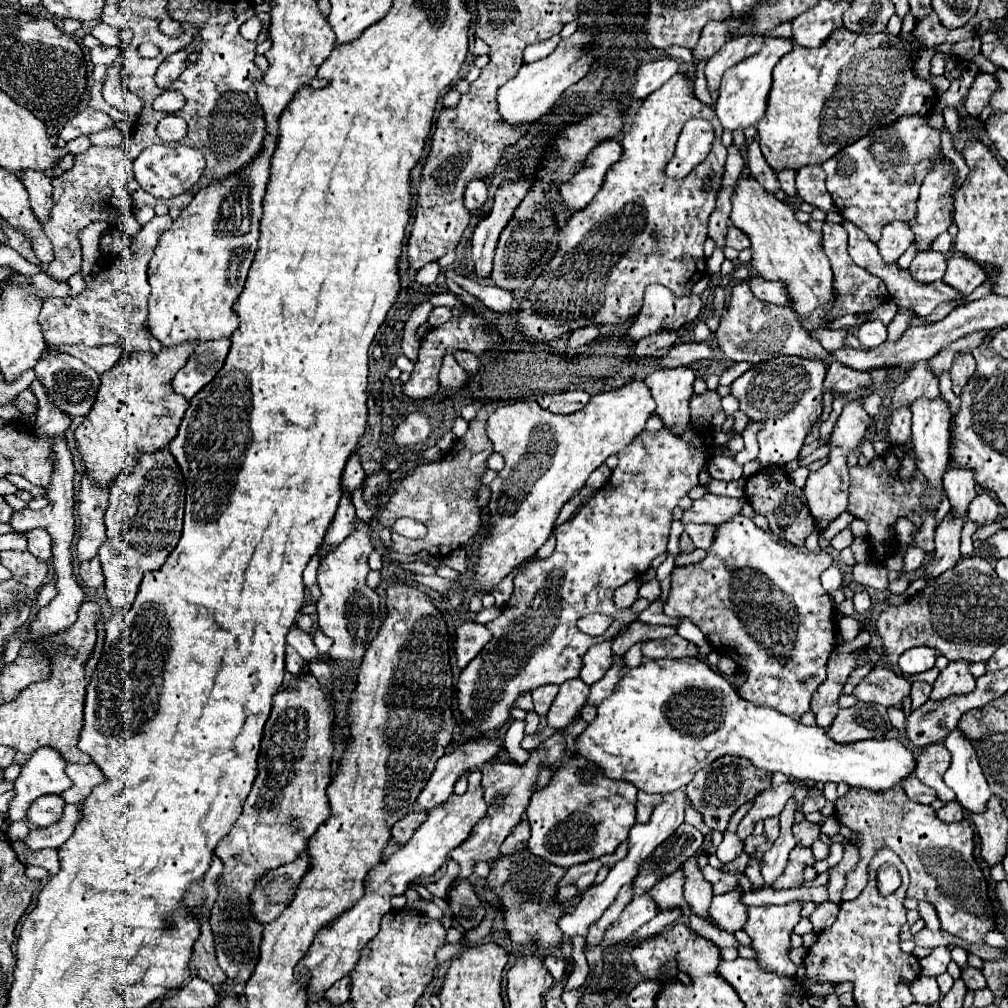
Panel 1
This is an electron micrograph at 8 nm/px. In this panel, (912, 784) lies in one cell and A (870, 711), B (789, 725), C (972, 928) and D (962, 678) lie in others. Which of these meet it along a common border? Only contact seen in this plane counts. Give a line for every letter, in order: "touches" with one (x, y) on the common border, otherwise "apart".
A: apart
B: touches (906, 776)
C: touches (910, 799)
D: apart

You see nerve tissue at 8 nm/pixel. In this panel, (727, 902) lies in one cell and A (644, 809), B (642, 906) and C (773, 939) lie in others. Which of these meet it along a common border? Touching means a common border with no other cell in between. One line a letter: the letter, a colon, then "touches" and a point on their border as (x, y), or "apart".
A: apart
B: apart
C: touches (745, 918)

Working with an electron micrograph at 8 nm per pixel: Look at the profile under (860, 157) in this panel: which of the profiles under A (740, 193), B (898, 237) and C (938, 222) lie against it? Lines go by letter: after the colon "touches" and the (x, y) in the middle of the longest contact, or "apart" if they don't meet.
A: apart
B: touches (888, 225)
C: touches (920, 187)

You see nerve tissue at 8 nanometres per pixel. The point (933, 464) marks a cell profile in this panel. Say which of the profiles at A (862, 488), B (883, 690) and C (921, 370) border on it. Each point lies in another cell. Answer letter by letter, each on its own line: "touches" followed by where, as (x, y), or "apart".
A: touches (920, 469)
B: apart
C: touches (924, 395)

